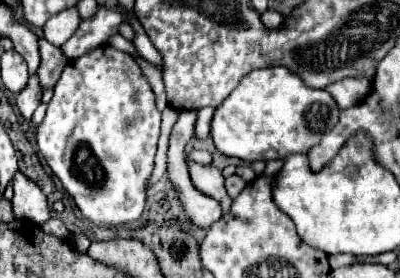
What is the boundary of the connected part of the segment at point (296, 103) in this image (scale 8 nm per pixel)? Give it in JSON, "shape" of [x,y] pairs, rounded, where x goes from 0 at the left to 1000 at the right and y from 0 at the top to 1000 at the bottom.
{"shape":[[[708,237],[623,259],[598,309],[538,396],[528,439],[528,496],[538,532],[613,583],[718,568],[728,554],[768,554],[803,511],[808,482],[833,468],[848,432],[848,381],[818,324],[783,324],[753,281]]]}

